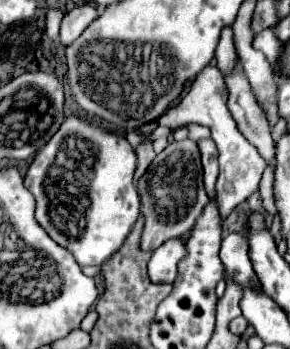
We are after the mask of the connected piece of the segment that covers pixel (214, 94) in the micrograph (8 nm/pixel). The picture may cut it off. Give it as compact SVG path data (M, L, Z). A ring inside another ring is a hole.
M208 65L190 83L190 91L184 95L184 99L180 99L174 107L170 107L158 119L160 125L166 125L170 129L178 129L188 123L198 123L198 125L210 127L212 139L216 141L216 147L220 151L220 175L218 175L218 183L216 183L216 191L218 191L218 205L220 205L222 217L228 217L228 213L238 203L246 201L254 191L258 191L258 183L260 183L262 171L266 167L266 161L258 153L258 149L254 149L254 145L250 145L250 141L246 141L246 137L242 137L242 133L238 131L238 127L226 107L226 99L228 99L228 89L224 85L222 73L218 71L218 67Z

